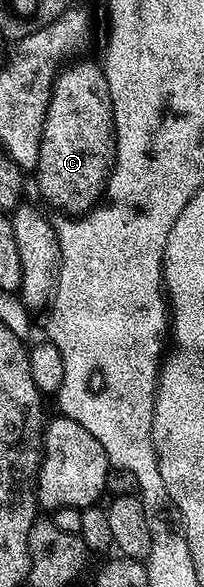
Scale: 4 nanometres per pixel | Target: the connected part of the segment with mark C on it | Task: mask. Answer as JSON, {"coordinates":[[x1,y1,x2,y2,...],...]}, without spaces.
{"coordinates":[[68,64,56,75,52,84,52,99,48,115,40,133,38,164,34,171,40,194,52,206,69,210,69,215,83,216,101,201,105,193,108,176,112,173,116,152,116,129,112,127,112,105,106,76,99,65,72,66]]}

